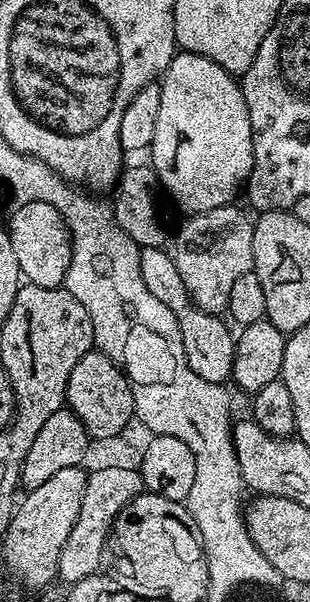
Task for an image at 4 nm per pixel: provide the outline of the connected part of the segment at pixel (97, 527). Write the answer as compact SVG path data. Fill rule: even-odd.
M103 468L87 474L78 517L70 528L70 535L62 546L61 554L58 555L57 574L60 581L75 583L86 579L101 568L100 560L104 557L104 544L107 541L109 544L114 519L120 514L122 507L126 507L128 501L133 501L142 492L145 492L145 487L139 469Z

